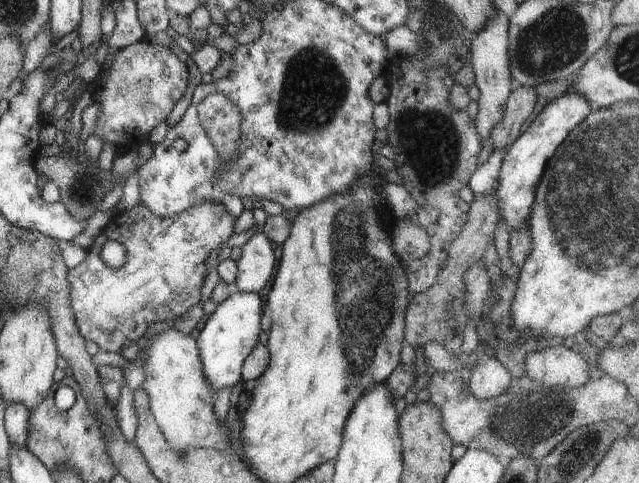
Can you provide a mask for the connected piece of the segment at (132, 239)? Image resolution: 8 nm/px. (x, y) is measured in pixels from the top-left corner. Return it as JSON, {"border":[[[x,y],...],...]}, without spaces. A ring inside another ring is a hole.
{"border":[[[142,200],[130,209],[121,210],[115,214],[102,231],[86,258],[67,272],[70,283],[70,304],[74,310],[76,326],[85,341],[95,342],[106,352],[119,352],[126,342],[144,342],[144,333],[150,324],[176,320],[182,317],[190,308],[200,303],[200,291],[208,268],[206,258],[218,246],[226,244],[234,234],[237,218],[232,216],[224,203],[218,200],[204,200],[204,204],[194,204],[174,216],[154,216]],[[108,240],[116,240],[126,248],[126,262],[120,268],[108,268],[100,258],[102,246]]]}

